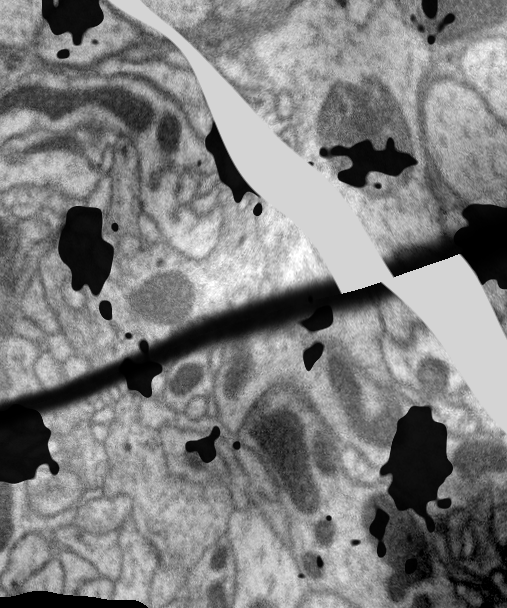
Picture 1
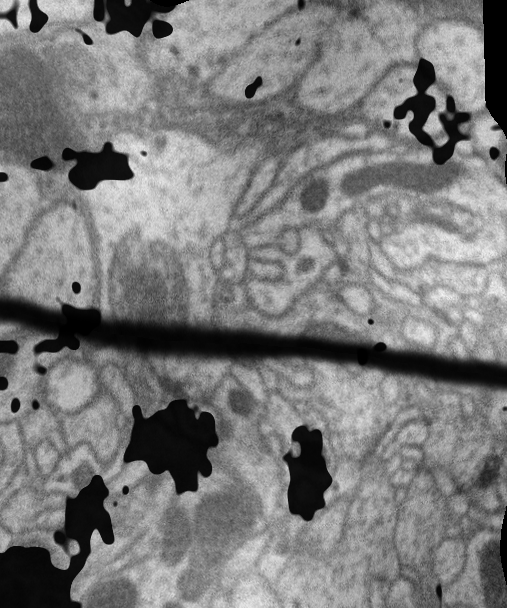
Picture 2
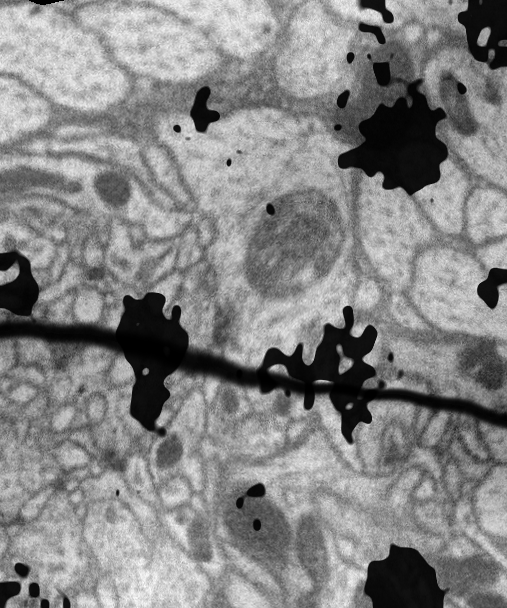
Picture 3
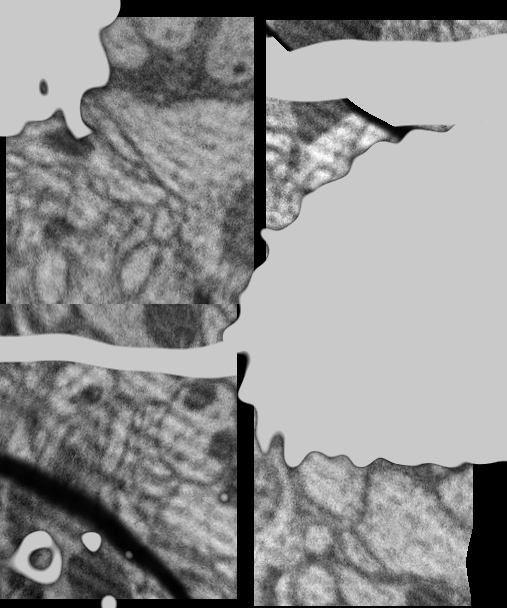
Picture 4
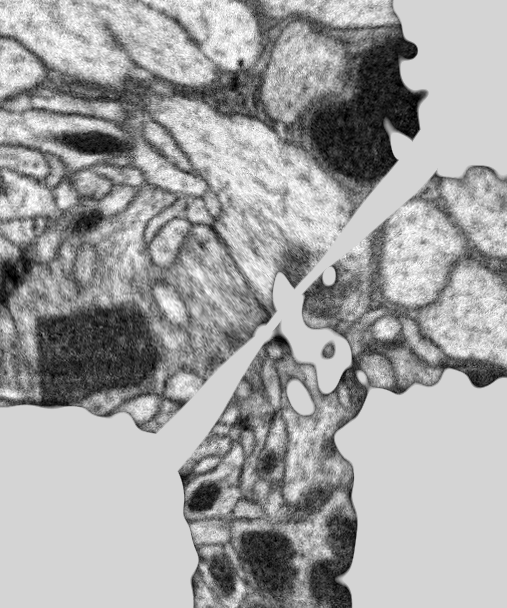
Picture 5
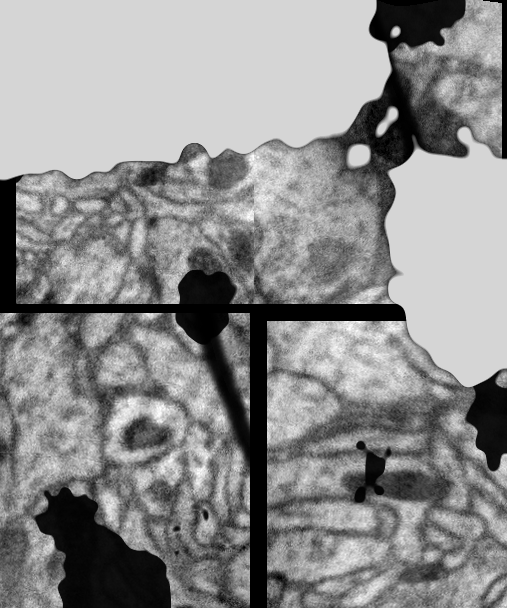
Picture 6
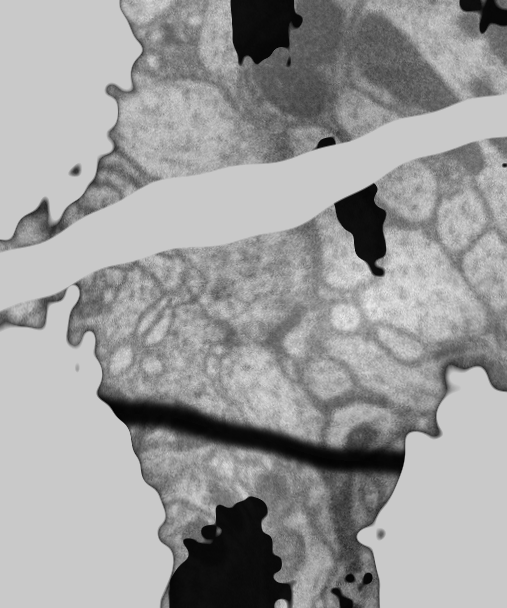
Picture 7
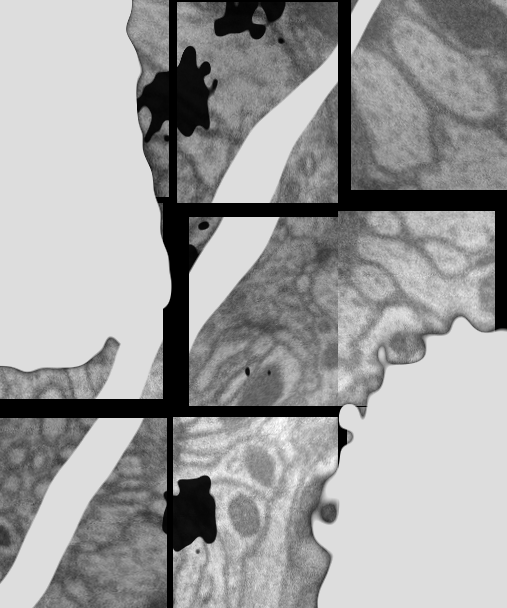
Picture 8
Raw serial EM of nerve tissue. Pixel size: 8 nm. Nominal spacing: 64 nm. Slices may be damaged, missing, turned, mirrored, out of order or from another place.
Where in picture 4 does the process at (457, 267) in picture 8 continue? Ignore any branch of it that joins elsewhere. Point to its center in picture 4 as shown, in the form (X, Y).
(353, 548)

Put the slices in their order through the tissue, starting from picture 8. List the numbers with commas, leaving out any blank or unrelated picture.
8, 7, 6, 5, 4, 3, 2, 1

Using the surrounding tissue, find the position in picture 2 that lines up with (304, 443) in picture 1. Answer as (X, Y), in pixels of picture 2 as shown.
(193, 530)

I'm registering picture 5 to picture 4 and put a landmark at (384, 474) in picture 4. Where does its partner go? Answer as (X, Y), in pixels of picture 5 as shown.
(473, 274)

